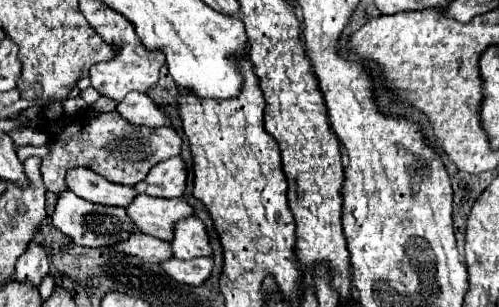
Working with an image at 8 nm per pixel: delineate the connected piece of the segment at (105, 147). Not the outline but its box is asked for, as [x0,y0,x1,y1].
[42,110,182,194]

